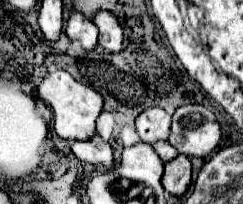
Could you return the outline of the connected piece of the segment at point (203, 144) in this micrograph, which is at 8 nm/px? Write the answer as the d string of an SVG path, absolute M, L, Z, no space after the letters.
M197 103L181 105L173 113L169 143L187 157L205 157L221 141L221 127L215 115Z

